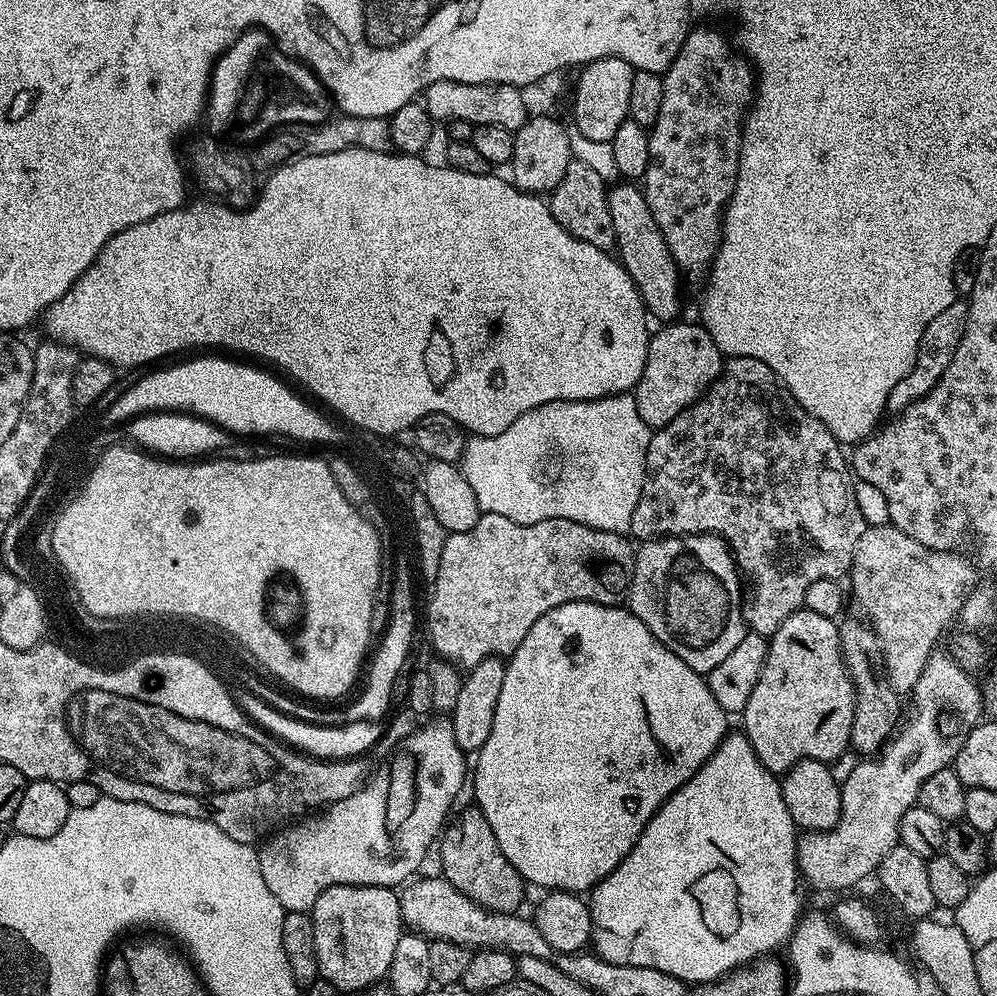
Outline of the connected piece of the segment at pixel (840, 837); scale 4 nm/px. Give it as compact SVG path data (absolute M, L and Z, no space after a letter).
M933 651L926 662L918 682L913 686L912 713L899 725L892 739L871 758L861 759L861 764L851 765L850 776L840 785L842 810L838 822L828 832L804 832L796 841L796 855L800 861L800 874L805 885L817 888L820 892L844 892L855 884L871 877L879 868L882 858L900 839L900 823L906 810L917 807L922 790L922 782L930 774L955 765L958 750L970 734L970 730L981 723L981 689L976 680L971 678L958 666L947 651Z

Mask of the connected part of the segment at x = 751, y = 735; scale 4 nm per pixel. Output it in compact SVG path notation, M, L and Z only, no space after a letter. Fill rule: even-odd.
M801 608L800 611L790 614L782 626L773 632L768 642L768 657L762 670L762 678L758 678L758 686L754 686L754 694L750 694L750 702L746 702L742 719L742 731L747 736L750 746L754 746L754 754L758 754L758 762L766 766L768 772L783 774L788 772L798 762L803 760L823 760L833 762L849 751L852 743L852 727L854 726L854 706L856 705L856 687L852 685L852 679L844 665L844 655L840 649L840 629L836 620L822 618L822 614L814 614L809 608Z

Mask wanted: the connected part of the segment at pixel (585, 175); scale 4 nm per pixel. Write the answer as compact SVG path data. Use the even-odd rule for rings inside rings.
M573 159L570 166L566 166L566 174L562 174L562 182L558 182L546 203L556 221L570 235L576 236L582 242L590 242L590 246L598 246L598 250L612 252L616 246L616 235L614 218L610 218L608 190L609 185L593 167Z

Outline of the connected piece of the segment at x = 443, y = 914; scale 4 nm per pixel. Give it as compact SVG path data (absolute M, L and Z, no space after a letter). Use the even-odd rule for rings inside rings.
M436 874L429 880L416 878L399 893L400 919L411 931L427 936L429 941L449 940L469 950L500 948L516 956L534 954L534 958L549 958L553 955L546 938L538 934L536 925L531 919L520 917L511 912L492 912L481 904L475 904L466 894L445 880L443 875Z

